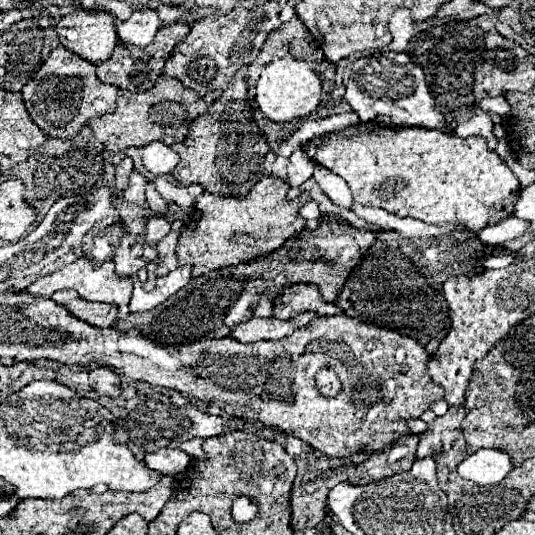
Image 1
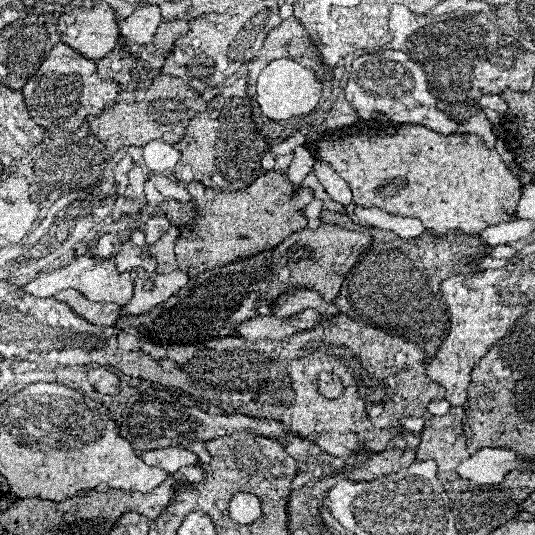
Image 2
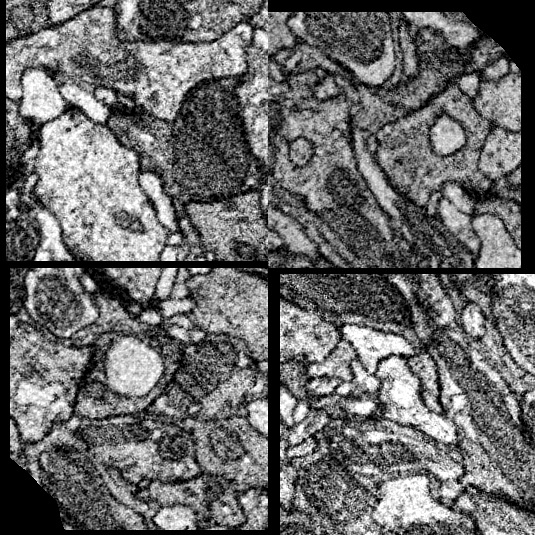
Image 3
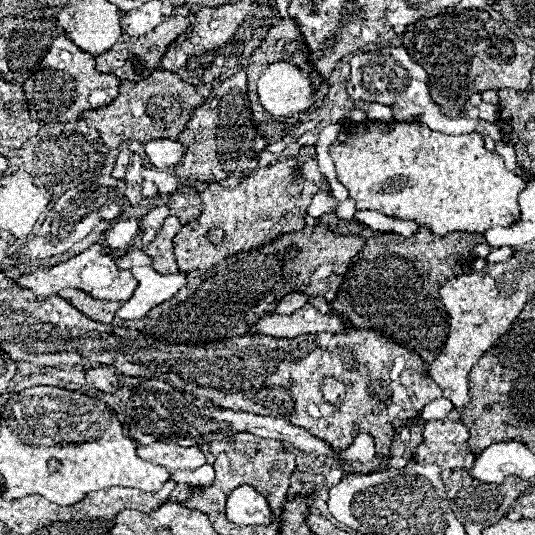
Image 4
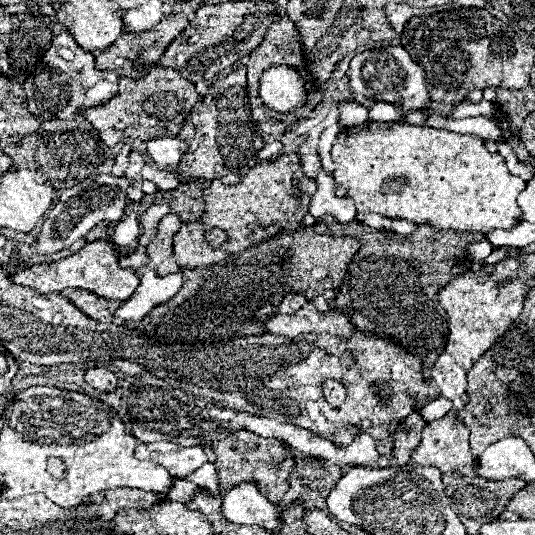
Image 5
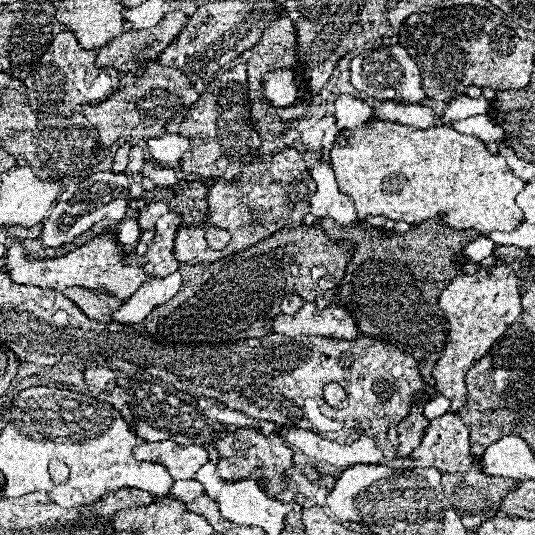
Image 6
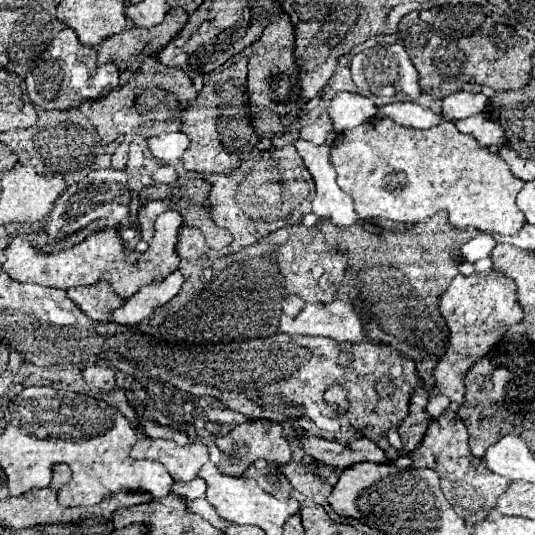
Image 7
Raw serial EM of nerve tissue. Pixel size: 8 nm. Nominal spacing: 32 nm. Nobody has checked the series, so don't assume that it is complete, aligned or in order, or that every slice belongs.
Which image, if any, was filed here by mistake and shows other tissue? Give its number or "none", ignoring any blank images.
none

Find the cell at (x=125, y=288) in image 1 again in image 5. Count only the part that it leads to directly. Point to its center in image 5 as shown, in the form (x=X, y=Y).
(x=96, y=269)

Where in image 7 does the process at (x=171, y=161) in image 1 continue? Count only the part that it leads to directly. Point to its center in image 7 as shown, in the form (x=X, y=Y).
(x=170, y=148)

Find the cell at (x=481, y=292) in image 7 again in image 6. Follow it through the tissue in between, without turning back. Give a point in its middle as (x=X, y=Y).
(x=481, y=306)

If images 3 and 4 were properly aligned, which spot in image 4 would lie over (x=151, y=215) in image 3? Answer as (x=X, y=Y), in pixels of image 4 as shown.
(x=383, y=207)

